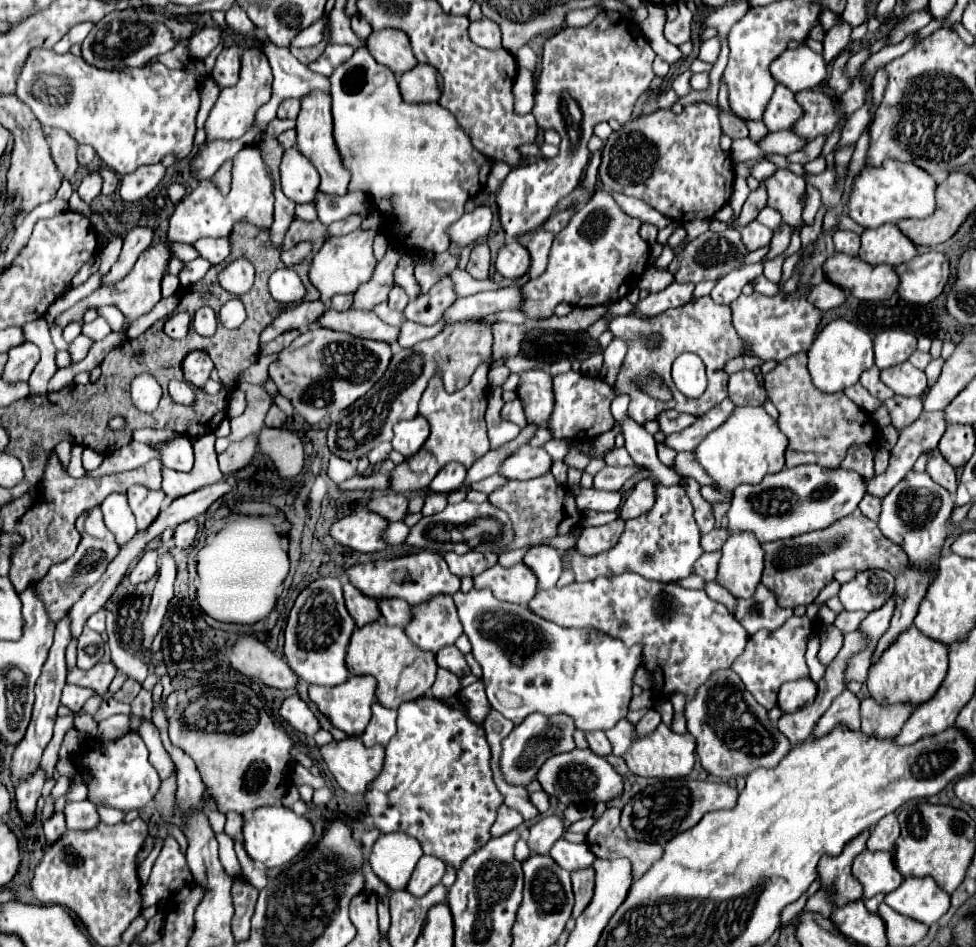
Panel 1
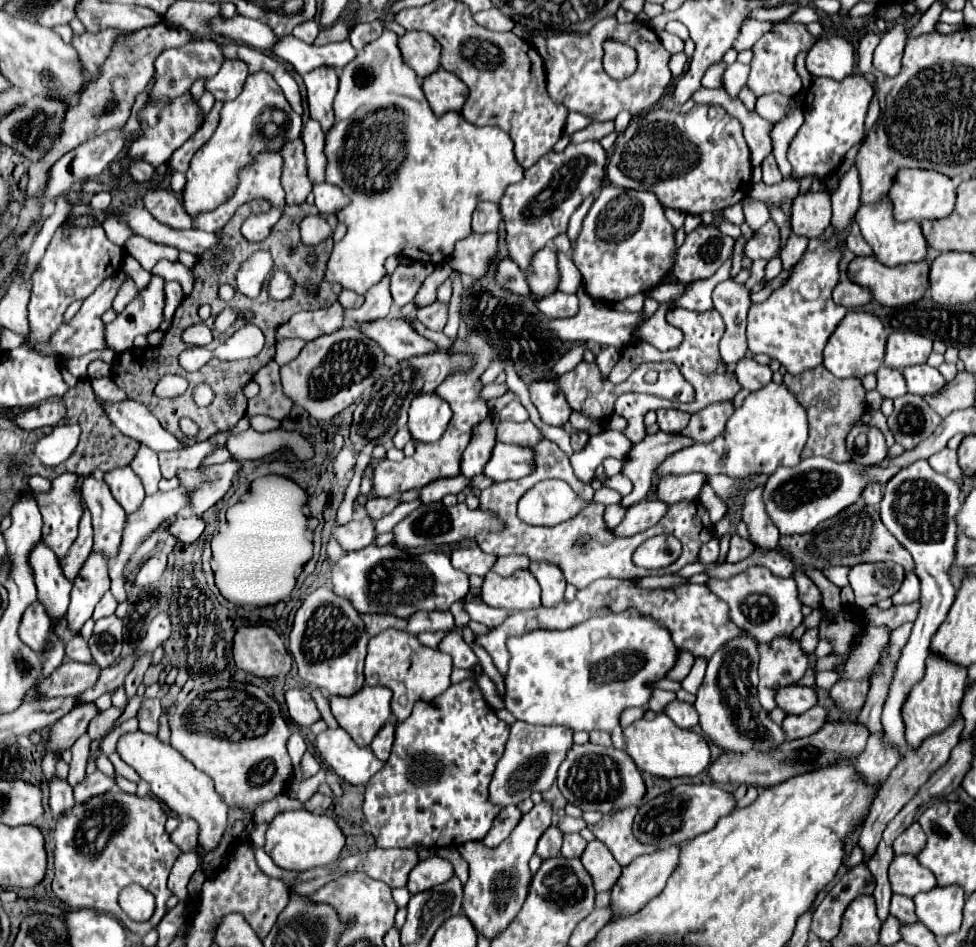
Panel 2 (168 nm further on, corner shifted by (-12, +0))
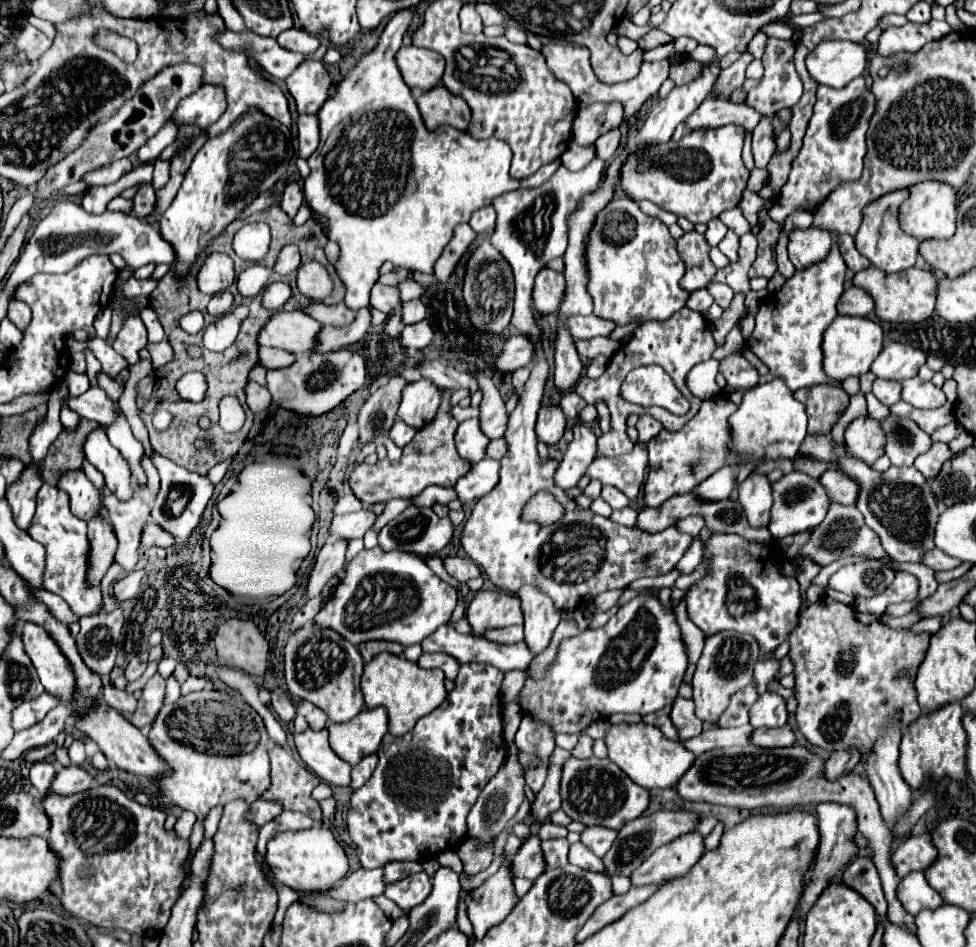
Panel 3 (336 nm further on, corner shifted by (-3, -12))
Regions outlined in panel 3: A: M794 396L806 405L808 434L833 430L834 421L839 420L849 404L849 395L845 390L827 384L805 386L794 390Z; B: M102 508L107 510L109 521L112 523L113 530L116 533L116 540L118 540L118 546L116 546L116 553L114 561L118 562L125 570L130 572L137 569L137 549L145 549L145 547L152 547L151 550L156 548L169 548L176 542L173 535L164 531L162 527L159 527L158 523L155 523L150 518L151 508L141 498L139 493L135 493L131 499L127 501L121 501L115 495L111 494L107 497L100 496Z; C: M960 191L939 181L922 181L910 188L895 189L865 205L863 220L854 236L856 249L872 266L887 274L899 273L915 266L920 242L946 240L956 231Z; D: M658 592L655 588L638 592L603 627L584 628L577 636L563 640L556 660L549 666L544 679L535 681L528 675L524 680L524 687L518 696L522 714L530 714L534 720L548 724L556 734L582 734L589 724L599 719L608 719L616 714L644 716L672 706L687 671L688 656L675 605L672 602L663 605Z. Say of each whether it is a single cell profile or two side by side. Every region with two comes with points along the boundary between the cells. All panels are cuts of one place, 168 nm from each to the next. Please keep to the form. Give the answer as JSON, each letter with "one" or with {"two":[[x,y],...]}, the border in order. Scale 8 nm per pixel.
{"A":"one","B":{"two":[[150,519],[142,526],[139,542],[141,548]]},"C":{"two":[[910,188],[908,196],[898,209],[898,222],[908,234],[914,236],[919,242]]},"D":"one"}

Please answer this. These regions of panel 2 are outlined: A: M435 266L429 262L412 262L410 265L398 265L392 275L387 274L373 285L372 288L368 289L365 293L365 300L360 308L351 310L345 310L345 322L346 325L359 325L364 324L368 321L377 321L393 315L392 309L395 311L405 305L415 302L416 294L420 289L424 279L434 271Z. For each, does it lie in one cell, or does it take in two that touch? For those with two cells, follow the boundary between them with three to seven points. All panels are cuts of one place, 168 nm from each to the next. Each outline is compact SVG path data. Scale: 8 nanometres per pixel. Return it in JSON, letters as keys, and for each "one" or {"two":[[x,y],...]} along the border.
{"A":{"two":[[389,275],[388,287],[395,306]]}}

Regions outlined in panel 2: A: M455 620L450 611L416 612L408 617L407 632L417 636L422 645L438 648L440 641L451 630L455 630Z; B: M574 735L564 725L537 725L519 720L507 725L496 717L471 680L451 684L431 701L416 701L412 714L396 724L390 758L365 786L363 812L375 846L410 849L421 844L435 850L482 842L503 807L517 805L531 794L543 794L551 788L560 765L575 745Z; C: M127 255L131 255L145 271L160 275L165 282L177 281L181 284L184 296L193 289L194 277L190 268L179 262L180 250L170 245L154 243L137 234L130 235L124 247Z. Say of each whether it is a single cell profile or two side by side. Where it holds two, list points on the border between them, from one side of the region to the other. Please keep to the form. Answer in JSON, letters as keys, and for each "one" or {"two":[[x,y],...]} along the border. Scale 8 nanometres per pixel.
{"A":{"two":[[449,631],[447,629],[423,631],[416,635]]},"B":{"two":[[511,726],[503,752],[495,764],[488,785],[488,798],[493,803],[503,806]]},"C":{"two":[[178,261],[172,262],[167,258],[160,259],[150,271]]}}

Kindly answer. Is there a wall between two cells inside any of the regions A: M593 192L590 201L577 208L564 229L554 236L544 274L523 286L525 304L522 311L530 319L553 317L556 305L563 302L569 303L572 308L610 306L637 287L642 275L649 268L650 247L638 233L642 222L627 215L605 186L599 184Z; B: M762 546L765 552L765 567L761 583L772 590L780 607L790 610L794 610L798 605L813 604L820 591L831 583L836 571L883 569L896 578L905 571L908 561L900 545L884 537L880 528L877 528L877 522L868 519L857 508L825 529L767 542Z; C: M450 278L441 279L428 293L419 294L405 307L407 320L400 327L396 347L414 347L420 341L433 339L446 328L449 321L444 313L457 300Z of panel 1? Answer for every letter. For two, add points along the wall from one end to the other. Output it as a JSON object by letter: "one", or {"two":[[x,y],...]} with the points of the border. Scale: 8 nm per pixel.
{"A":"one","B":"one","C":{"two":[[443,316],[429,325],[406,320]]}}

